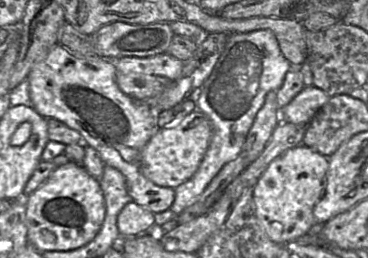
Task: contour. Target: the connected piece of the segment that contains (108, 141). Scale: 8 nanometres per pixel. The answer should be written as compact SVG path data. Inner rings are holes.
M57 43L48 51L46 57L30 70L26 79L29 82L33 108L43 117L55 118L78 131L83 137L84 145L96 149L105 165L119 170L124 175L132 202L152 213L170 209L175 199L174 188L156 185L141 172L142 150L155 131L160 129L156 125L156 112L145 100L137 100L120 90L116 83L116 69L110 60L100 56L77 56Z

